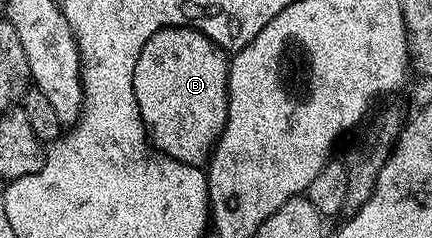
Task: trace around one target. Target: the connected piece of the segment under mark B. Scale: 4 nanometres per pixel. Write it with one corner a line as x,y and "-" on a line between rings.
167,26
145,42
133,72
134,98
151,145
171,159
204,167
228,118
228,55
201,31

